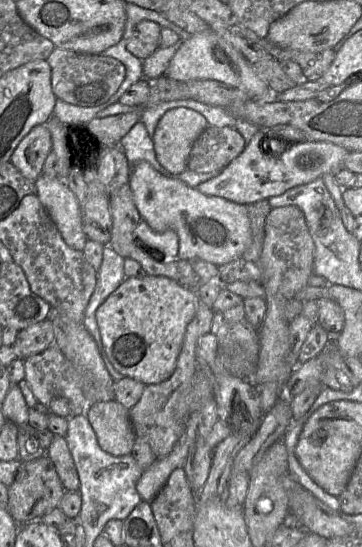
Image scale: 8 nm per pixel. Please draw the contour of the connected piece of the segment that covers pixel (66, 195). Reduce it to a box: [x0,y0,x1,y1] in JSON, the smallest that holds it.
[35,174,88,250]

